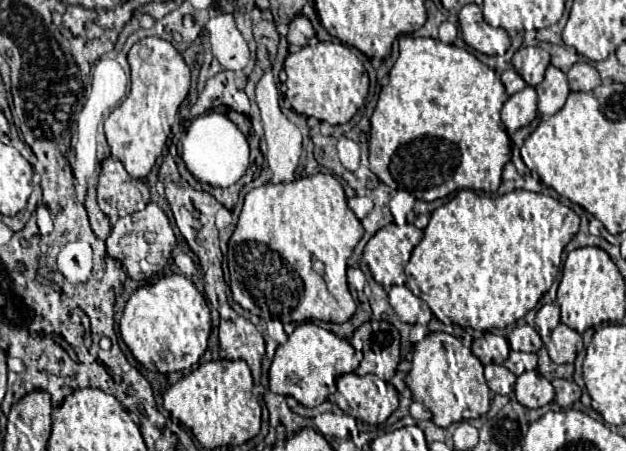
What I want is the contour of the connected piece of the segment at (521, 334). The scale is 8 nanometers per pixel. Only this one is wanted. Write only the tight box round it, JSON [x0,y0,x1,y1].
[509,324,543,352]

